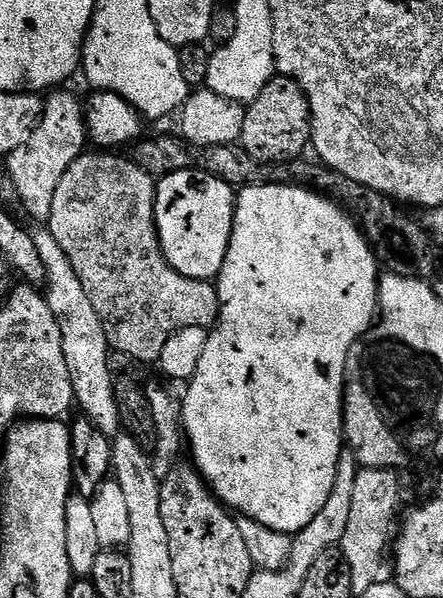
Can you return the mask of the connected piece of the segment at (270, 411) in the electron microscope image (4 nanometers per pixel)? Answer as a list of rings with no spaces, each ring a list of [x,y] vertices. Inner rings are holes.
[[[257,184],[237,193],[234,225],[228,254],[222,273],[216,278],[218,290],[218,323],[209,329],[208,346],[200,357],[196,374],[185,385],[186,397],[181,397],[182,427],[188,448],[194,451],[192,463],[202,473],[211,492],[239,517],[255,520],[277,532],[296,534],[324,510],[324,502],[332,494],[338,463],[344,454],[342,435],[342,398],[347,385],[344,366],[352,344],[363,339],[370,327],[375,327],[380,312],[380,265],[374,259],[374,249],[363,236],[353,216],[333,200],[300,188],[297,184]]]

